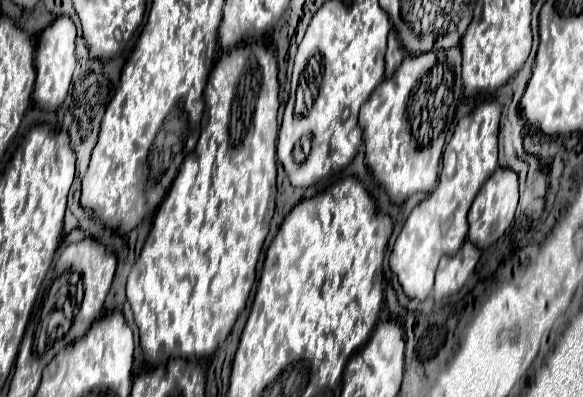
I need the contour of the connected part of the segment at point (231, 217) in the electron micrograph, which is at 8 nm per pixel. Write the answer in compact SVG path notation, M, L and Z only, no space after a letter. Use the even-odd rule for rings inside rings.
M241 44L223 54L209 74L205 88L205 116L199 142L181 164L169 194L161 202L139 260L127 278L127 302L139 328L139 344L155 364L169 358L211 356L227 338L239 312L245 308L255 282L255 266L269 232L277 193L277 60L265 44Z

